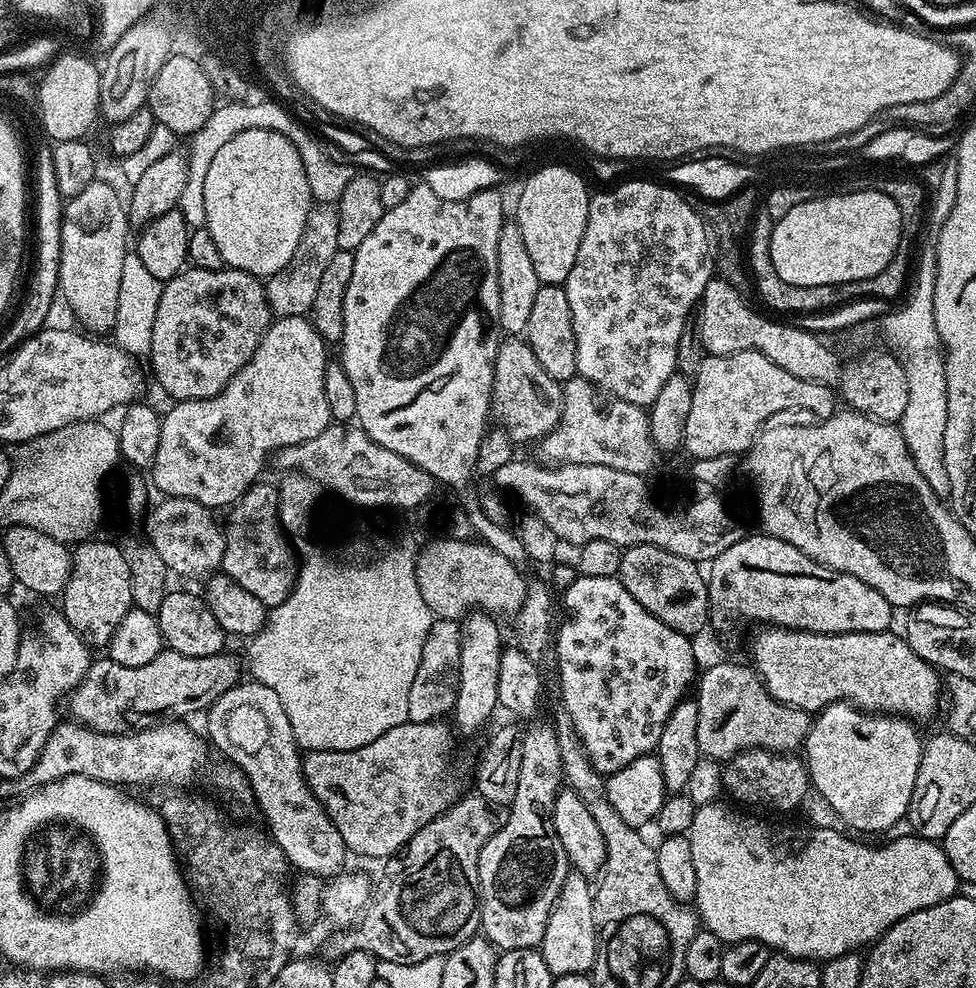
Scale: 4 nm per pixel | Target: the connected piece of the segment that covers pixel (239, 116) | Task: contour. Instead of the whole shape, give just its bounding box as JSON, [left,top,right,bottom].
[178,98,285,228]

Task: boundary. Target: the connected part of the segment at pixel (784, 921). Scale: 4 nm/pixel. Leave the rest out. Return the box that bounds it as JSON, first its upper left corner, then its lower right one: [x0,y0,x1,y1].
[687,802,950,962]

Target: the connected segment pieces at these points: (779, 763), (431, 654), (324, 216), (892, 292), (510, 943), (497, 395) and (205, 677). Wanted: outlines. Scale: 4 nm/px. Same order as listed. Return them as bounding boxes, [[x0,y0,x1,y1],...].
[[722,748,809,812],[408,619,460,724],[266,203,338,317],[754,248,914,314],[478,724,570,949],[492,338,562,442],[70,650,241,732]]

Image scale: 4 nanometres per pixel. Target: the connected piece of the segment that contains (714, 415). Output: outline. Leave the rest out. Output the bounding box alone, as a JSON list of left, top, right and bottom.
[682,352,837,460]

